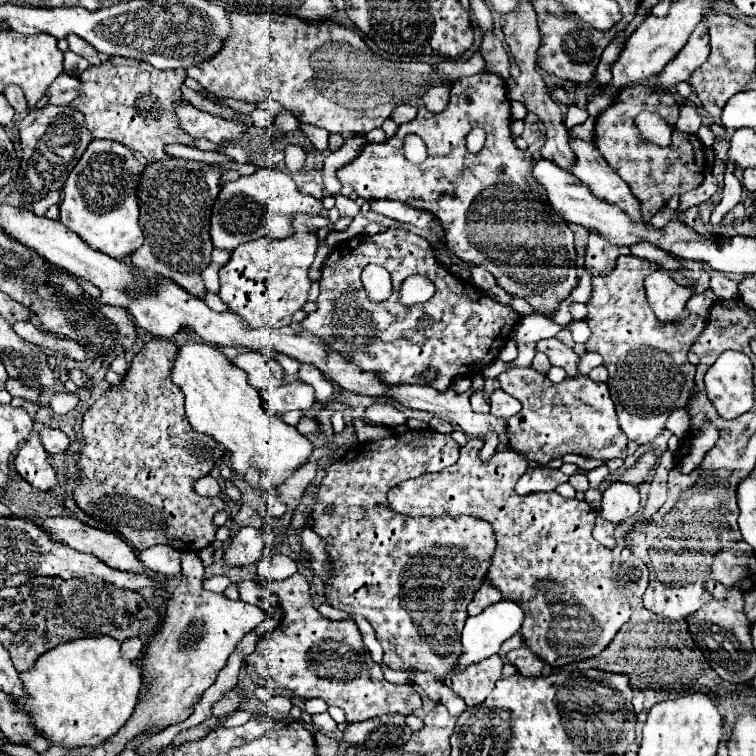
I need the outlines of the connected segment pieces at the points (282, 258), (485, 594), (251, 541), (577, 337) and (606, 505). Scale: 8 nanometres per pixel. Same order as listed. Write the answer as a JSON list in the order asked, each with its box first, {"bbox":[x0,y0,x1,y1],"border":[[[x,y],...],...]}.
[{"bbox":[218,213,330,330],"border":[[[295,213],[293,215],[293,234],[282,240],[258,238],[240,244],[228,264],[218,272],[220,278],[220,300],[230,308],[232,314],[240,316],[250,328],[274,330],[280,326],[290,326],[296,310],[308,300],[310,278],[308,270],[314,262],[318,248],[318,232],[328,228],[330,220],[322,214]]]},{"bbox":[468,580,502,616],"border":[[[484,580],[482,588],[476,592],[474,600],[472,600],[470,606],[468,606],[468,614],[470,614],[470,616],[476,616],[476,614],[484,612],[484,608],[488,608],[490,604],[496,604],[496,602],[500,602],[500,600],[502,600],[502,594],[500,594],[498,590],[494,590],[494,588],[490,588],[488,580]]]},{"bbox":[224,528,264,568],"border":[[[240,528],[224,552],[224,568],[240,568],[258,562],[264,554],[262,534],[256,528]]]},{"bbox":[572,320,590,344],"border":[[[574,320],[572,322],[572,336],[574,336],[574,342],[580,342],[580,344],[588,342],[588,338],[590,338],[588,324],[584,320]]]},{"bbox":[600,482,640,526],"border":[[[616,482],[604,490],[600,516],[602,516],[602,520],[618,526],[624,520],[628,520],[632,514],[636,514],[638,504],[640,504],[638,488],[634,488],[630,484],[618,484]]]}]

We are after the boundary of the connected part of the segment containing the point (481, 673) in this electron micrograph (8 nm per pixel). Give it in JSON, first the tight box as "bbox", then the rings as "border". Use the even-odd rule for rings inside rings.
{"bbox":[450,656,502,706],"border":[[[490,656],[482,664],[470,666],[466,672],[450,676],[450,688],[466,700],[468,706],[478,706],[494,690],[496,680],[502,676],[500,656]]]}

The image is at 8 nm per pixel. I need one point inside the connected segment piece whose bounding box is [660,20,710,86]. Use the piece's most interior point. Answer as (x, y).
(695, 53)

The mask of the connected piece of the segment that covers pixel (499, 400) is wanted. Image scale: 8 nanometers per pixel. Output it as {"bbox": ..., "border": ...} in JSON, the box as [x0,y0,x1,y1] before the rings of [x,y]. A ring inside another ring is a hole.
{"bbox":[490,390,520,420],"border":[[[496,390],[490,396],[490,406],[492,406],[490,414],[498,416],[498,418],[504,418],[504,420],[508,420],[510,416],[520,412],[520,402],[516,398],[512,398],[510,394],[502,392],[502,390]]]}

